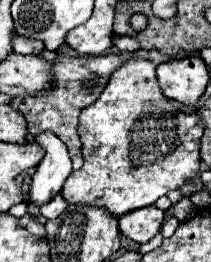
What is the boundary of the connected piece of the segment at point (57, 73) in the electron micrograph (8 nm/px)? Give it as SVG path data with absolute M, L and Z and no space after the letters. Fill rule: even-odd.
M57 50L59 60L51 62L51 76L53 82L57 82L57 88L49 92L37 92L35 96L25 96L19 112L25 116L29 132L35 136L41 130L55 132L69 148L69 156L73 160L73 170L79 170L83 166L81 156L81 140L77 134L77 120L85 106L91 106L99 94L103 92L105 84L109 82L109 76L115 68L121 66L123 58L119 54L105 54L105 56L69 56L61 50Z

